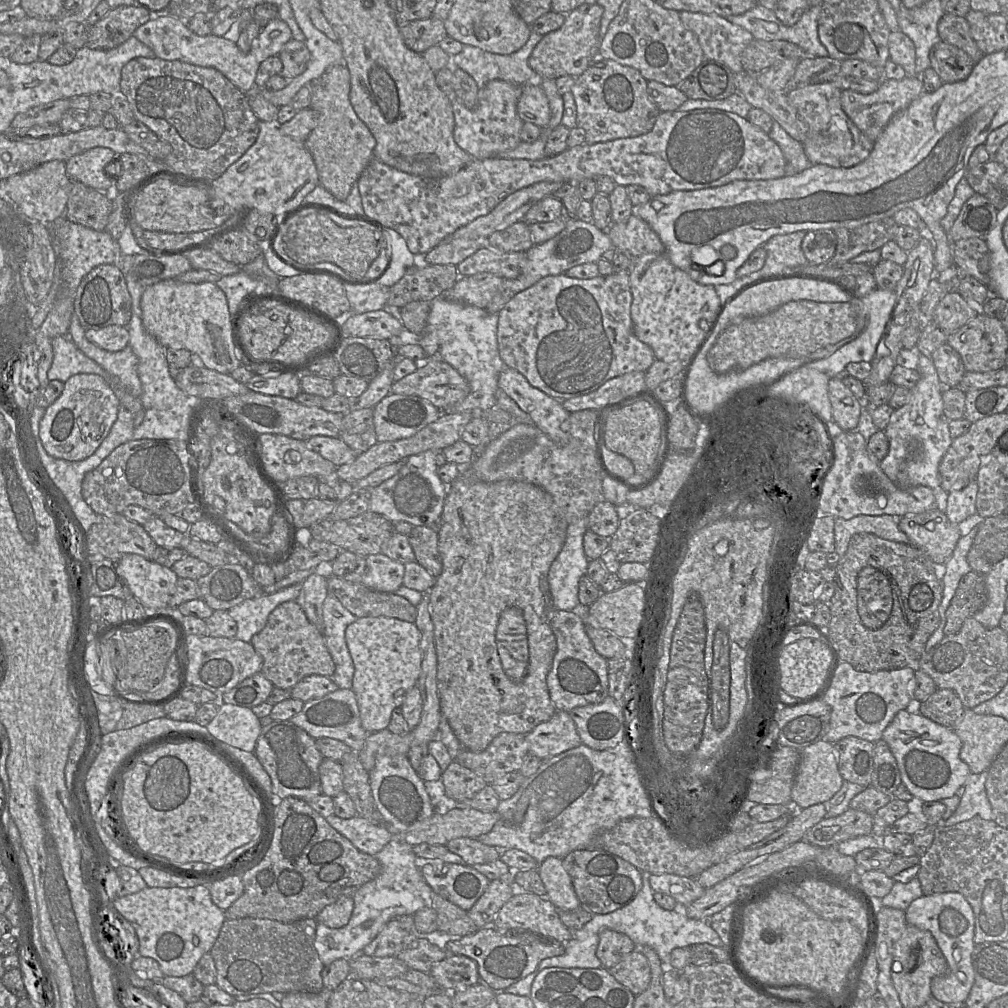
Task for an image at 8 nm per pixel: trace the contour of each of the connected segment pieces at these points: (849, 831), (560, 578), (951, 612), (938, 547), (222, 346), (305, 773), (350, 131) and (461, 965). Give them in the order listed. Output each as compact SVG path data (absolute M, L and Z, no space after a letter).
M849 808L836 817L825 817L803 839L820 847L837 847L845 840L872 834L873 815Z
M588 517L569 523L564 545L548 571L549 588L557 610L581 609L579 582L587 575L589 564L583 548L587 530Z
M971 570L961 578L946 610L945 636L957 634L967 619L984 608L987 603L986 576Z
M938 509L905 515L897 520L911 544L924 551L939 568L950 559L961 537L958 524L952 523Z
M167 279L148 286L141 298L145 329L165 348L185 349L199 357L203 366L231 374L242 365L235 343L235 317L229 312L225 293L216 283L182 283Z
M290 720L273 721L262 727L254 751L272 781L272 795L276 800L297 797L310 802L322 794L319 766L324 757L305 730Z
M345 64L329 67L310 83L310 108L318 113L318 124L305 140L319 175L319 183L338 200L345 200L353 184L374 159L376 139L357 116L350 102L350 72Z
M448 955L435 963L429 974L448 993L467 989L480 982L477 963L465 955Z

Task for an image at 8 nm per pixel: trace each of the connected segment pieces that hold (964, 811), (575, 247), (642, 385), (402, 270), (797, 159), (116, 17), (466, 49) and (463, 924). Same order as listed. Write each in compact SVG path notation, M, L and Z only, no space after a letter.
M987 771L970 773L960 791L960 803L956 810L947 820L943 820L938 825L952 826L973 817L994 821L994 814L985 789L986 779Z
M569 217L566 227L559 234L542 244L533 245L525 252L527 263L522 273L515 279L505 279L499 292L485 310L488 313L499 313L516 294L531 287L542 278L563 274L577 265L596 263L607 250L613 247L607 231L598 229L592 222L586 223L576 217Z
M634 371L614 377L593 392L561 401L562 405L570 413L586 409L603 411L607 404L646 389L645 373Z
M386 227L384 232L390 245L390 263L376 283L392 287L415 265L415 255L410 252L406 241L398 232Z
M777 121L773 122L768 134L778 144L785 157L786 175L798 174L812 165L805 154L803 143L791 137Z
M138 4L110 9L98 22L87 27L86 47L95 50L114 49L148 21L150 10Z
M532 31L526 44L518 51L509 54L495 54L480 48L464 45L463 50L452 56L451 66L468 73L479 89L491 80L502 80L519 86L540 83L539 76L529 66L528 60L542 35Z
M433 890L431 908L437 914L437 931L455 936L466 936L475 933L479 929L469 917L467 911Z

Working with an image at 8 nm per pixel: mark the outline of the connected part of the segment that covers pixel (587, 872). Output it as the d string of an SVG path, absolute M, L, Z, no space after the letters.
M584 849L562 859L581 906L593 914L608 914L631 903L643 886L642 872L631 863L604 850Z

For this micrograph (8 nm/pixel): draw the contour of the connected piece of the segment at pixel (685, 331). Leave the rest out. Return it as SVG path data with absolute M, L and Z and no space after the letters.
M647 253L634 259L629 277L633 297L631 319L637 338L653 349L657 360L691 362L708 339L705 337L706 333L711 323L718 317L726 290L697 283L685 271L674 266L665 254Z

